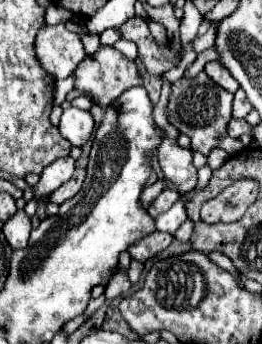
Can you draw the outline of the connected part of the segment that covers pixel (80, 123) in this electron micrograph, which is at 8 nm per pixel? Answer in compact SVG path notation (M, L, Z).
M70 107L62 113L62 119L60 119L60 125L58 125L60 133L76 147L82 147L92 131L94 131L94 119L90 115L90 111L82 111L82 109L76 109L76 107Z

